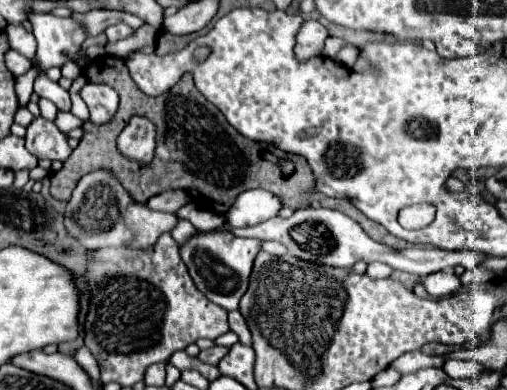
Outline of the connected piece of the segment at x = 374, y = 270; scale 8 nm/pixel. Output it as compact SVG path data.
M371 263L367 267L367 273L373 277L373 279L381 279L381 277L389 277L393 273L393 269L389 265L383 265L383 263Z

